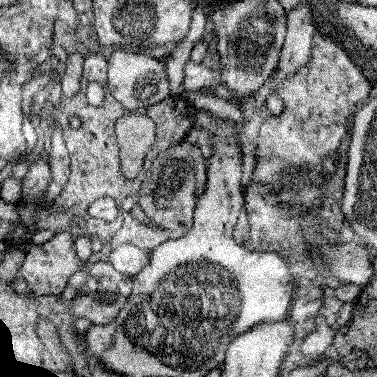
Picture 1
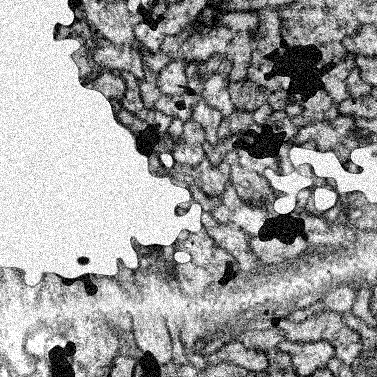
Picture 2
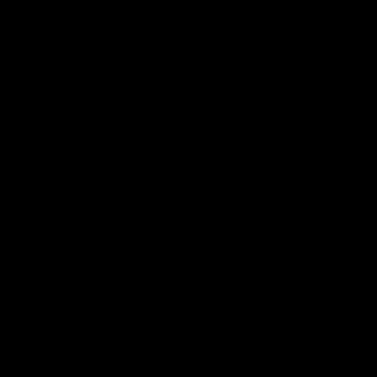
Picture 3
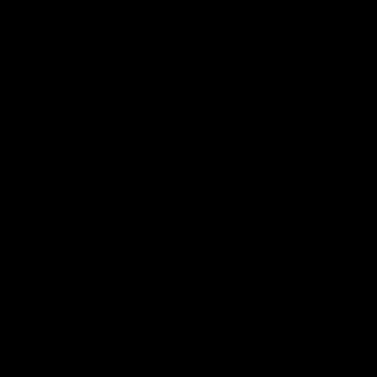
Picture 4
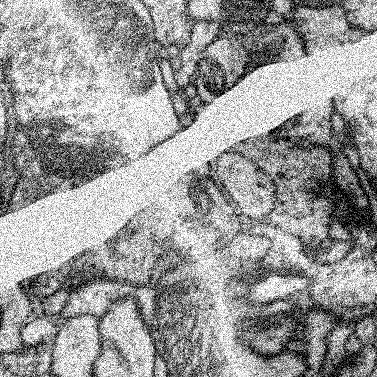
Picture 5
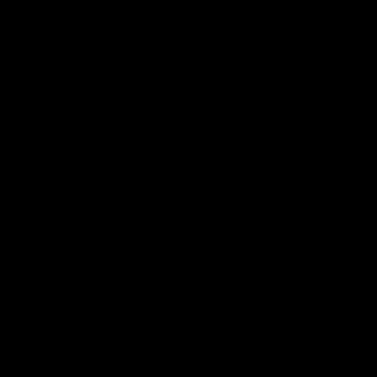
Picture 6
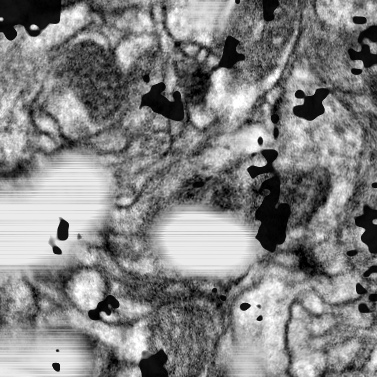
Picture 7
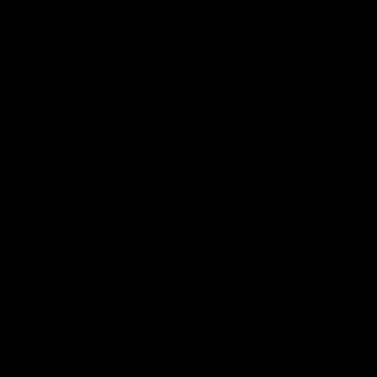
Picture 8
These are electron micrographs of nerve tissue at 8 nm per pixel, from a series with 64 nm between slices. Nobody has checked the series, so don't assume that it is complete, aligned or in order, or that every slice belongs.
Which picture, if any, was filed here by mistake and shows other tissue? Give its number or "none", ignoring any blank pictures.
2

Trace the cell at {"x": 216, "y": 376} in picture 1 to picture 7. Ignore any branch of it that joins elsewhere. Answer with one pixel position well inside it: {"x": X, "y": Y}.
{"x": 227, "y": 345}

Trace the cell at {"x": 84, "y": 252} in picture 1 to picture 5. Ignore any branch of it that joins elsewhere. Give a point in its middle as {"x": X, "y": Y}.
{"x": 338, "y": 249}

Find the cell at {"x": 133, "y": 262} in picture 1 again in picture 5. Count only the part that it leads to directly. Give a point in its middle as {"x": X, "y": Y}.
{"x": 275, "y": 286}

